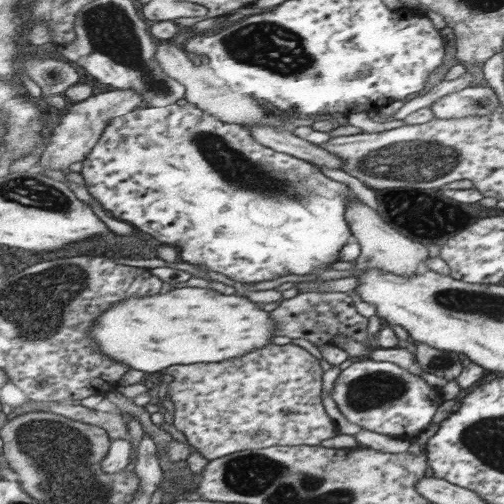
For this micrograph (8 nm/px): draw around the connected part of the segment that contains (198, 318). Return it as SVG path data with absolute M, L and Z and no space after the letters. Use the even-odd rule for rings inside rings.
M174 288L164 294L152 294L146 298L128 298L102 312L102 318L90 329L91 338L99 352L116 363L128 364L132 370L144 373L165 372L172 364L196 364L196 362L222 362L244 356L256 348L270 344L274 324L268 312L260 310L258 304L240 298L224 296L216 290L206 288Z

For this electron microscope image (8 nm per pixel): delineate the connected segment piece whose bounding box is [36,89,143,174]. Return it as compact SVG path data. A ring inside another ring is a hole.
M114 89L90 95L82 102L72 103L69 111L61 117L60 124L54 127L50 144L42 153L36 170L45 174L46 171L62 171L62 168L68 168L73 163L84 162L86 155L93 149L109 121L132 112L138 108L142 100L143 94L138 91Z

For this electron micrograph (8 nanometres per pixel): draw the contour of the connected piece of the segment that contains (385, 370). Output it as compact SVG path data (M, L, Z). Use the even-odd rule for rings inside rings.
M369 359L351 364L342 370L331 392L332 399L350 423L363 430L398 439L412 440L424 426L428 426L442 404L440 392L429 386L425 379L392 362Z

